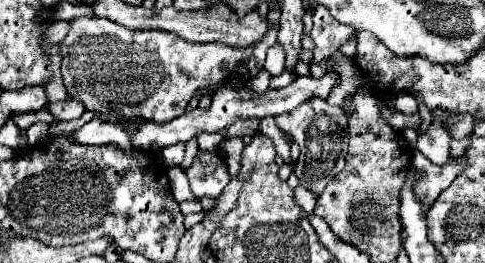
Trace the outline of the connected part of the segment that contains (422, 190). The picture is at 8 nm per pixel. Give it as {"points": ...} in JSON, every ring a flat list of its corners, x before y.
{"points":[[416,150,414,158,412,158,412,166,424,174,424,180,414,188,414,192,426,204,426,208,430,208,432,202,438,198,438,194,444,188,448,188,448,184,454,178,458,178,462,174,462,170,466,168,466,156,454,158,454,160,446,162,444,166,436,166,436,164,428,162,422,152]]}

